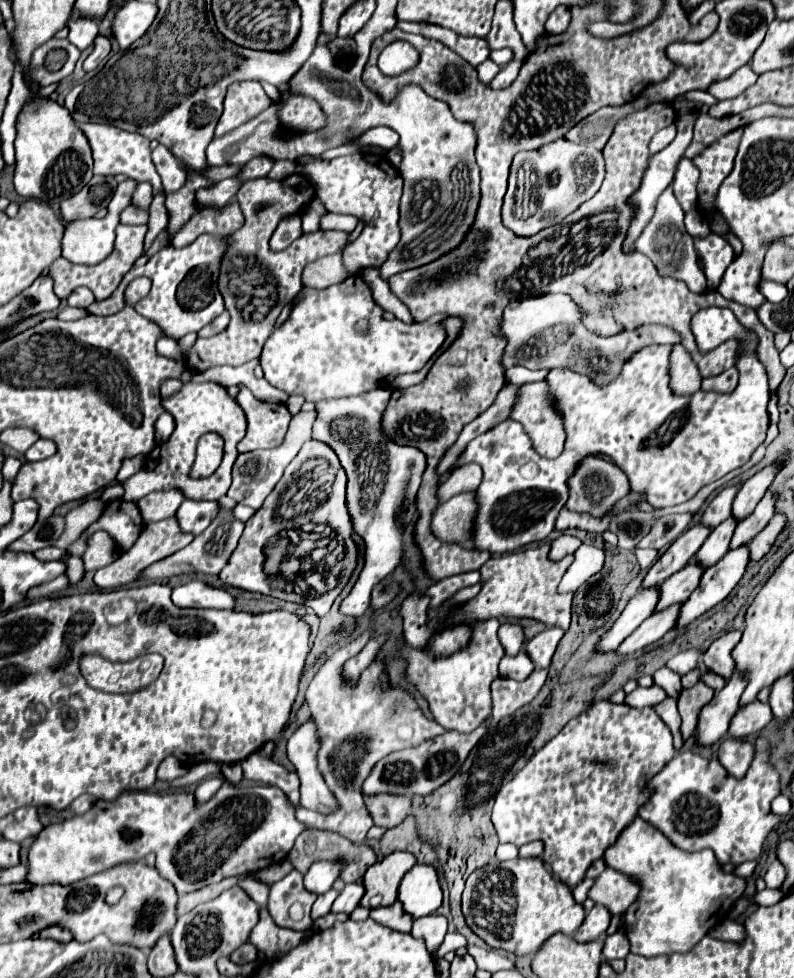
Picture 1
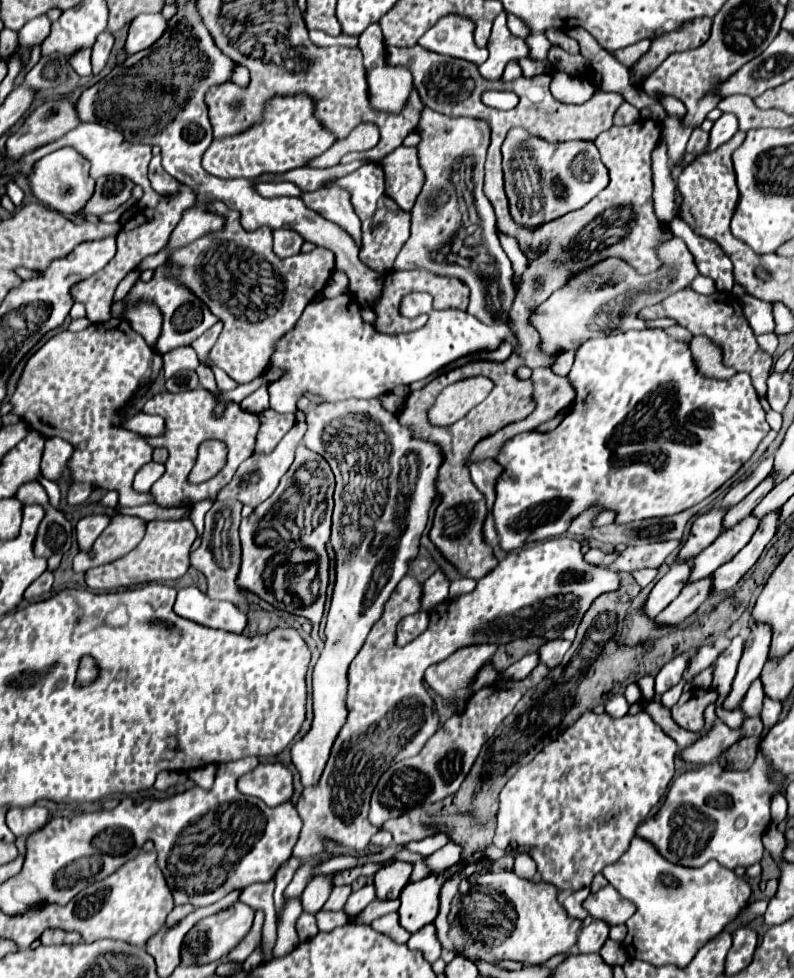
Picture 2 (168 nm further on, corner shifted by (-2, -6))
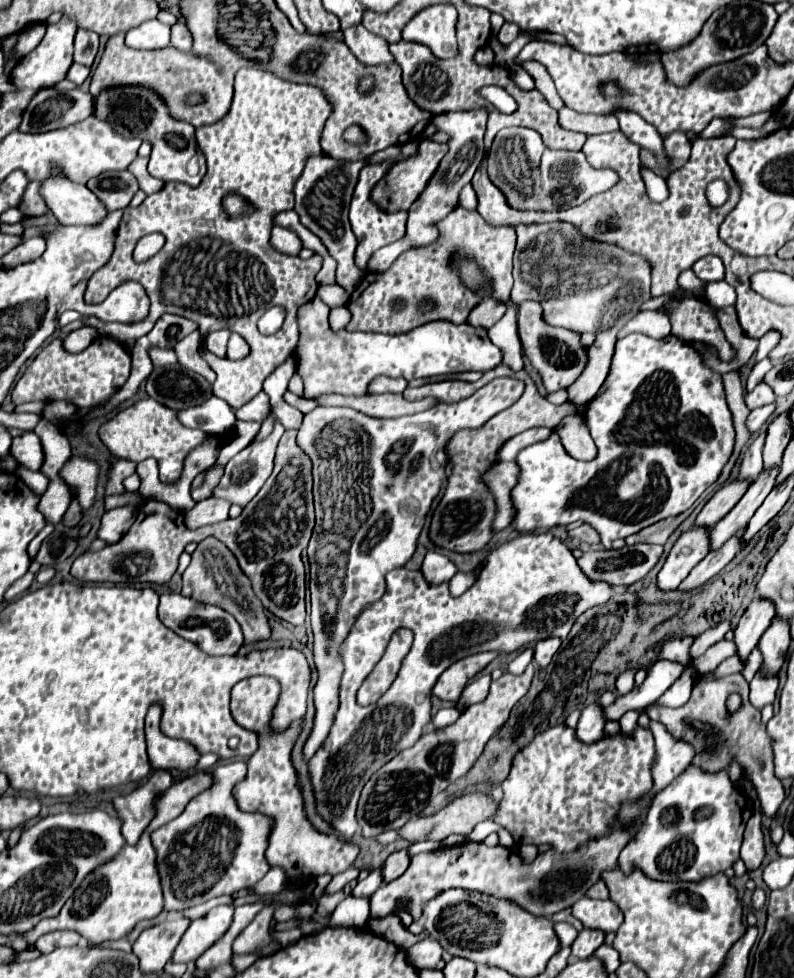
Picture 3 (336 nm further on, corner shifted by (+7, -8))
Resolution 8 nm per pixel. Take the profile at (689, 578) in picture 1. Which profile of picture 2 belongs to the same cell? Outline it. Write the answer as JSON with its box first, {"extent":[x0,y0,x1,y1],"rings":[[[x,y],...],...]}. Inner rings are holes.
{"extent":[689,516,757,582],"rings":[[[747,516],[743,522],[739,522],[739,526],[723,530],[713,544],[709,544],[699,556],[693,558],[689,582],[699,582],[711,576],[721,564],[729,562],[751,540],[751,534],[757,530],[757,524],[757,518]]]}

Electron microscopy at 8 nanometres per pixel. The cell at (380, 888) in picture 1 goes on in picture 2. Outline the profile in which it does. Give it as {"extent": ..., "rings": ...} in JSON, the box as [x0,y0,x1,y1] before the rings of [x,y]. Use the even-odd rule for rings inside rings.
{"extent":[375,862,413,900],"rings":[[[393,862],[389,866],[383,866],[377,874],[375,874],[375,890],[377,890],[377,898],[379,900],[395,900],[399,898],[401,890],[409,884],[413,872],[413,864],[411,862]]]}

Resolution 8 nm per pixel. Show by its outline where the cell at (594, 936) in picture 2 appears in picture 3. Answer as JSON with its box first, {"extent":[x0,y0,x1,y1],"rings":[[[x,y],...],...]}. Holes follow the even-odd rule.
{"extent":[572,928,604,960],"rings":[[[584,928],[572,944],[572,958],[576,958],[576,960],[590,958],[602,944],[604,944],[604,932],[602,930]]]}

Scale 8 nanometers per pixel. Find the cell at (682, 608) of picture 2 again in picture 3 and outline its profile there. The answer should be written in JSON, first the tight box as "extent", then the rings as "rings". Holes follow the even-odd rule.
{"extent":[680,530,744,590],"rings":[[[738,530],[730,540],[726,540],[718,550],[710,552],[702,562],[696,564],[696,568],[688,574],[688,578],[680,584],[680,590],[690,590],[706,584],[712,576],[716,576],[742,548],[742,536],[744,530]]]}

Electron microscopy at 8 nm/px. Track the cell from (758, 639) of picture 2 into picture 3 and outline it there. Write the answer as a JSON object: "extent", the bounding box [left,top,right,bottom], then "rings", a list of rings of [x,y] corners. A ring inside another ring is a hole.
{"extent":[734,598,776,658],"rings":[[[754,598],[746,612],[742,614],[736,630],[734,630],[734,642],[738,646],[738,654],[746,658],[752,648],[758,644],[760,636],[766,632],[766,628],[772,624],[772,618],[776,616],[774,604],[770,600]]]}

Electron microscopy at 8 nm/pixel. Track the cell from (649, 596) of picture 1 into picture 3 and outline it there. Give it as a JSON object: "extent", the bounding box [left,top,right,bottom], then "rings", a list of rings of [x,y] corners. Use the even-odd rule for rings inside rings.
{"extent":[658,526,710,590],"rings":[[[692,526],[672,546],[662,570],[658,572],[658,588],[676,590],[690,570],[710,552],[710,528]]]}

